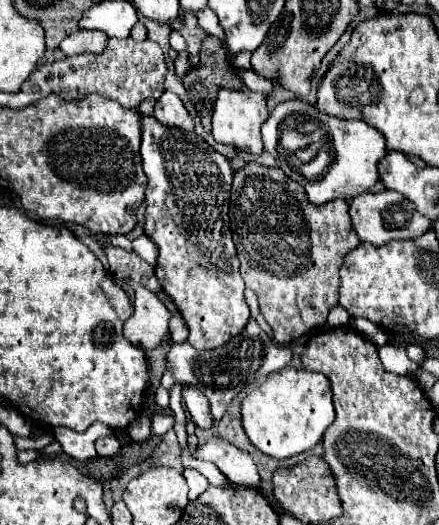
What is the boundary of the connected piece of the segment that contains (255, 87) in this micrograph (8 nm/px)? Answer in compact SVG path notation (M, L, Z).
M252 71L242 73L242 81L246 83L246 87L250 91L260 91L260 93L270 93L274 89L274 85L268 85L268 81L264 81L264 77L256 77Z

